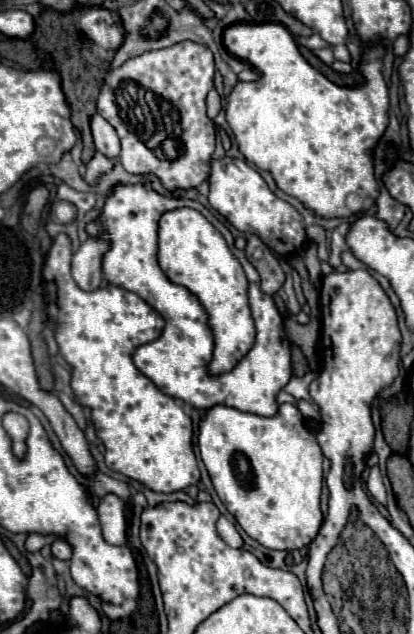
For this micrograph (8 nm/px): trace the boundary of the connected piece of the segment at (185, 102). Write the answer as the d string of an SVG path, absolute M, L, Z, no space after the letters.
M196 42L144 52L108 72L98 96L98 114L114 126L122 140L120 162L126 172L152 172L168 190L196 188L208 178L216 128L206 116L204 98L212 80L212 52Z

